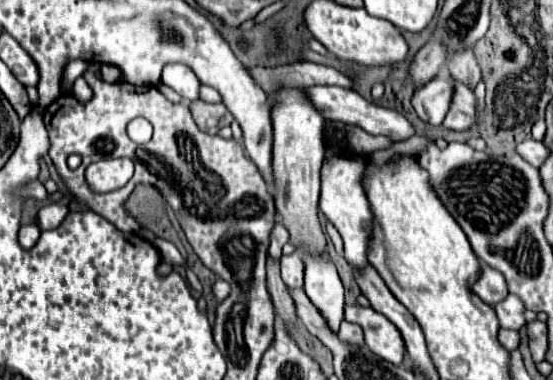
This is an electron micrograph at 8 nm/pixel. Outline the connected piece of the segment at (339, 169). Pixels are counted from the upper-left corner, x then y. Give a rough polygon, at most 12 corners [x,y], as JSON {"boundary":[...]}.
{"boundary":[[325,159],[319,209],[345,259],[367,265],[373,221],[363,159]]}

